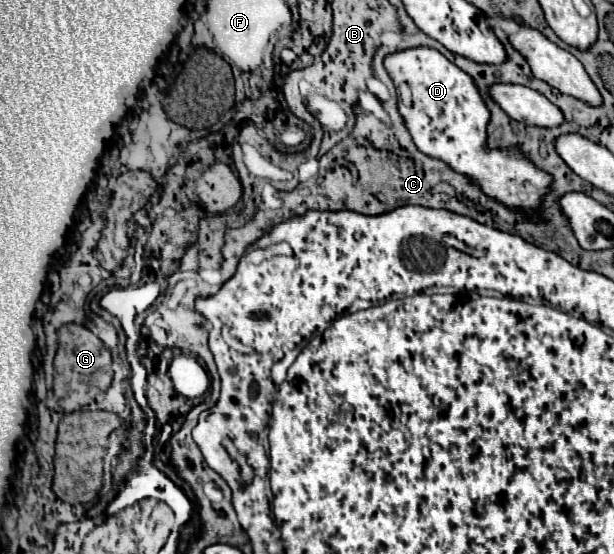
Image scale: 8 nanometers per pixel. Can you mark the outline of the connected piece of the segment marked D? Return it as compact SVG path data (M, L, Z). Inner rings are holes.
M411 47L389 53L383 65L397 89L397 107L403 123L421 153L443 159L457 173L469 175L487 195L505 205L527 209L539 205L539 199L549 191L551 177L525 159L519 149L483 149L487 141L485 127L489 123L489 109L467 73L431 47Z

